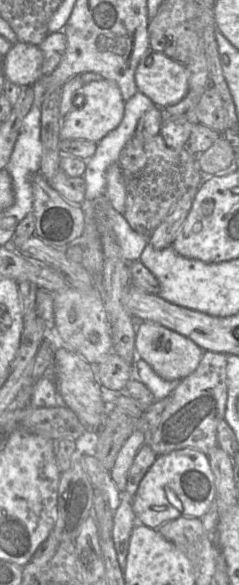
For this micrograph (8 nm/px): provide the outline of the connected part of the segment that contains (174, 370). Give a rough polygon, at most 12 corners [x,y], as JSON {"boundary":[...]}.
{"boundary":[[154,322],[136,327],[135,349],[167,381],[193,373],[204,351]]}

